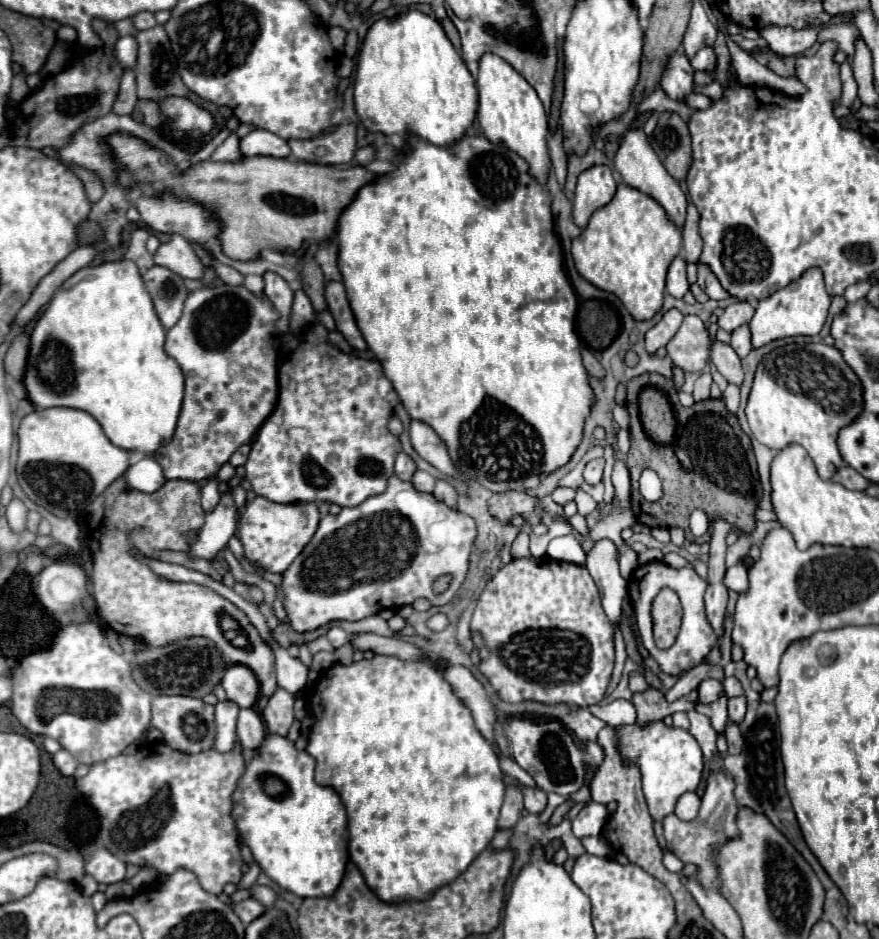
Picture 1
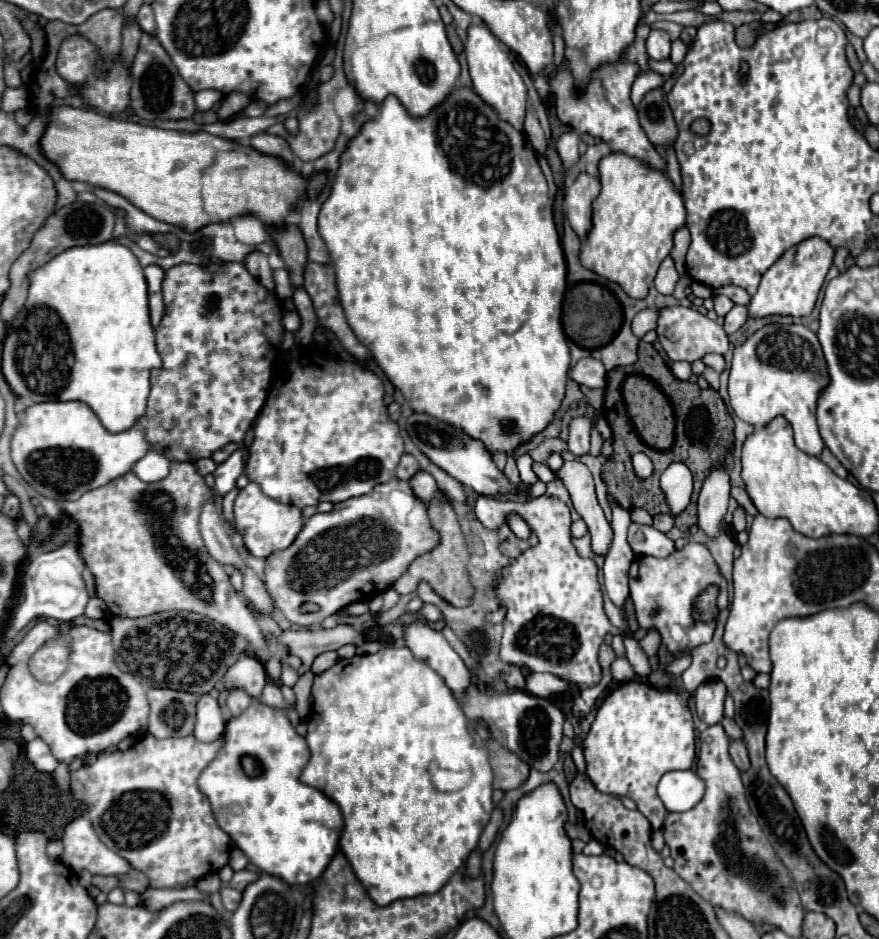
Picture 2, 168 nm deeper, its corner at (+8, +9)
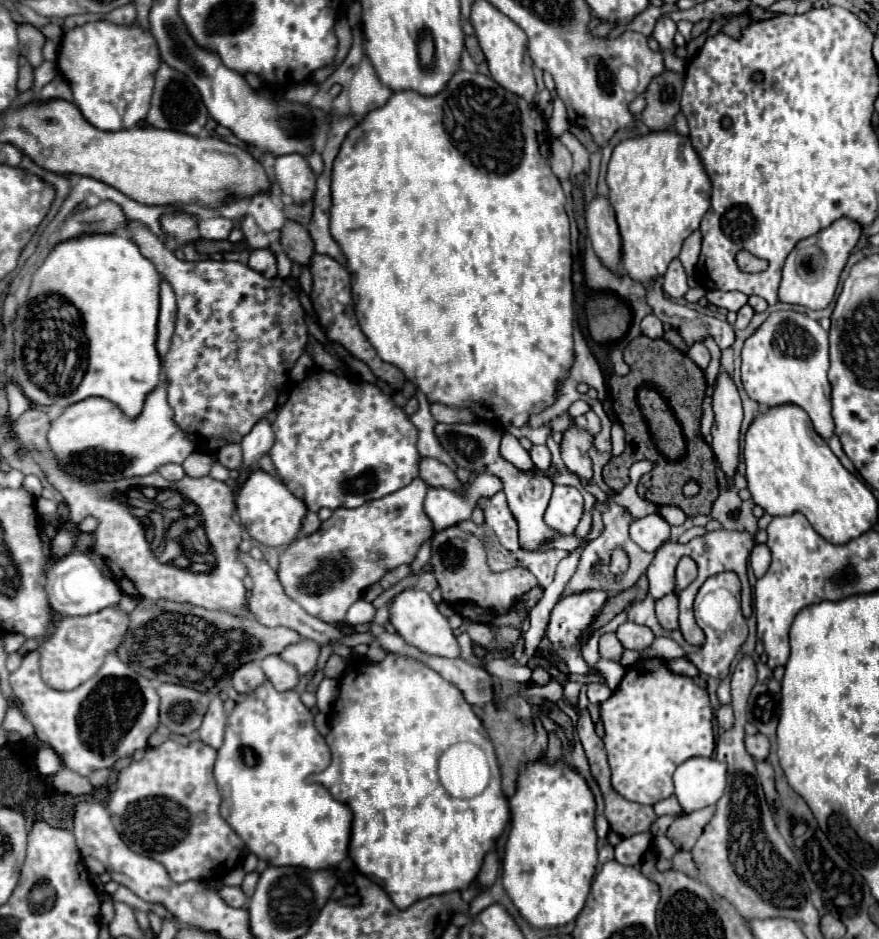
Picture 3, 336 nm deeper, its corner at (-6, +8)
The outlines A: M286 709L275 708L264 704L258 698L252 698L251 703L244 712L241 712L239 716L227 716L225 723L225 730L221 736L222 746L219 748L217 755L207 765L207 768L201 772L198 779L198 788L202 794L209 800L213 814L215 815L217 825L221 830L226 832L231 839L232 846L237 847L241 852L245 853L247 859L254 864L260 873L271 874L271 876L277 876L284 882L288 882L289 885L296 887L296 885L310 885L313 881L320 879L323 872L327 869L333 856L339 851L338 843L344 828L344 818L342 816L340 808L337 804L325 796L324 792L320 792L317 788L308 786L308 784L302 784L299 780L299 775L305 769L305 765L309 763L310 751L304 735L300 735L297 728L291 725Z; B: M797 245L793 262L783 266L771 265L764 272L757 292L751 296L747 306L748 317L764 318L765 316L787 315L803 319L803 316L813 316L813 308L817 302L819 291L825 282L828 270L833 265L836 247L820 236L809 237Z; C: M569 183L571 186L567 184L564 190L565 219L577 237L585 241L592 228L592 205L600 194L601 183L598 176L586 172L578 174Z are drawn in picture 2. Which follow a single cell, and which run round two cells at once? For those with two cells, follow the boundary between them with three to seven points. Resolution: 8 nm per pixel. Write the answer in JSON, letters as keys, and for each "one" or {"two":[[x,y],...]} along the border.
{"A":"one","B":"one","C":"one"}

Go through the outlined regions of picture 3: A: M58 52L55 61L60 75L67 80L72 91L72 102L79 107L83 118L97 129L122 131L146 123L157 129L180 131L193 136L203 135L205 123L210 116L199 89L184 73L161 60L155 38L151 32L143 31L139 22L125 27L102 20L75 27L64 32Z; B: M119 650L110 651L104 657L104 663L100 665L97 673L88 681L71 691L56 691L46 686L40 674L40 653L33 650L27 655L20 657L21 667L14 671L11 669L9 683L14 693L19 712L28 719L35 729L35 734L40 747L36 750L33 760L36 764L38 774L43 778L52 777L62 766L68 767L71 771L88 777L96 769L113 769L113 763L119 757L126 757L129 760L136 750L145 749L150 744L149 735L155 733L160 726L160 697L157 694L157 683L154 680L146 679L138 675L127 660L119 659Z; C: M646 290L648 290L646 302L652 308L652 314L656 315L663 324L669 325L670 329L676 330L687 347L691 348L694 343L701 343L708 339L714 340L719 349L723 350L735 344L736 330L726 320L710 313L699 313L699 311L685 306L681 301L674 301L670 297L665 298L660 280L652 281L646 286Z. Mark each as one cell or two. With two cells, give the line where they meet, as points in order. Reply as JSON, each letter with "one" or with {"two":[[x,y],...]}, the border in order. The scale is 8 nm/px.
{"A":{"two":[[162,60],[154,72],[153,88],[145,122]]},"B":{"two":[[41,745],[49,746],[60,758],[62,765]]},"C":"one"}

